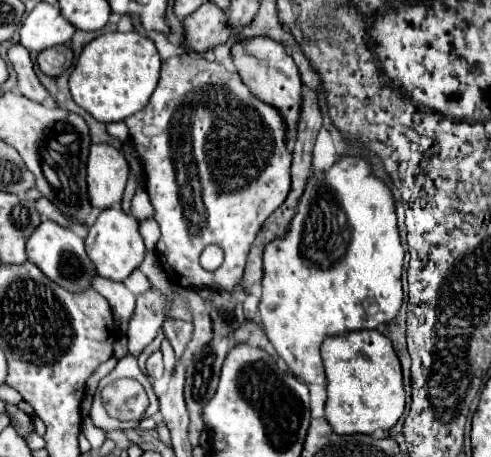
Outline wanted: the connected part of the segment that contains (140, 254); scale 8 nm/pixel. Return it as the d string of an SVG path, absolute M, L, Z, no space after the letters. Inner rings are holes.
M106 208L100 212L96 222L90 226L90 232L86 238L86 252L96 264L96 270L100 276L122 282L126 276L130 276L132 270L140 266L140 262L144 260L146 248L138 226L140 222L120 208Z

